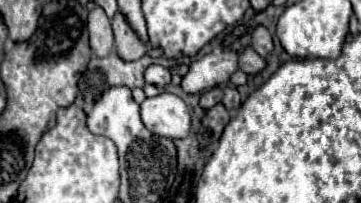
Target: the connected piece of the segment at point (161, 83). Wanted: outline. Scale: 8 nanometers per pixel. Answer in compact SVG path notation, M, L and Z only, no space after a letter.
M154 64L154 66L146 68L144 78L146 78L148 84L154 84L154 86L158 86L158 88L164 88L164 86L170 84L170 70L164 68L164 66L156 66L156 64Z

